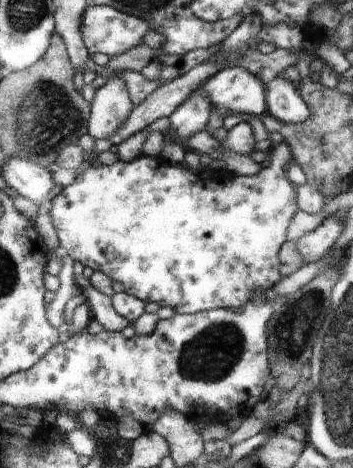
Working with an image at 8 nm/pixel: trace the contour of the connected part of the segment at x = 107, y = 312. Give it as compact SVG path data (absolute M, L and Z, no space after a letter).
M92 285L82 289L82 294L86 297L86 304L90 307L91 317L98 321L104 330L120 333L130 325L112 308L111 297L108 295L97 291Z

